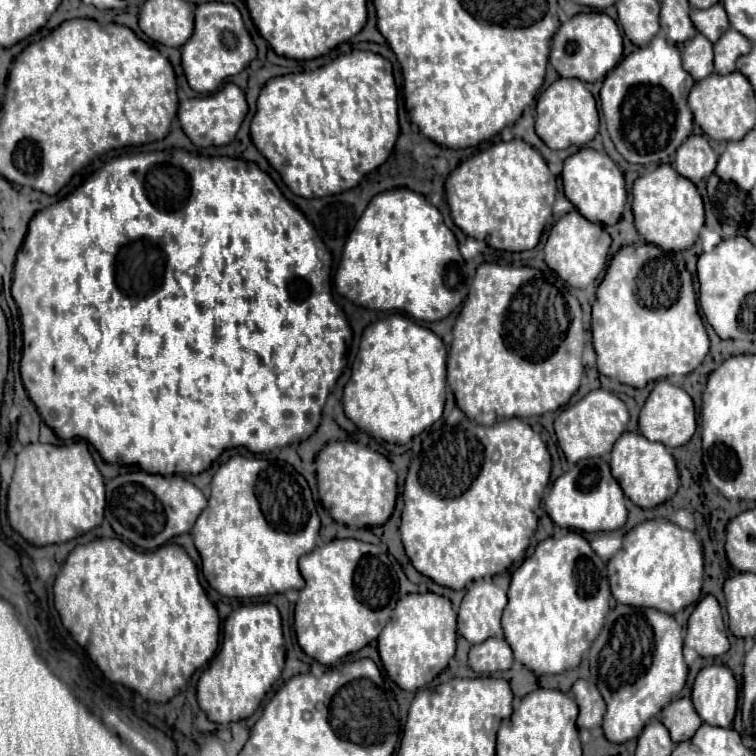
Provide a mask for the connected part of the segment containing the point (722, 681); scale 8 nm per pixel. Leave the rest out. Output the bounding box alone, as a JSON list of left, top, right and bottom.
[693,667,737,727]

